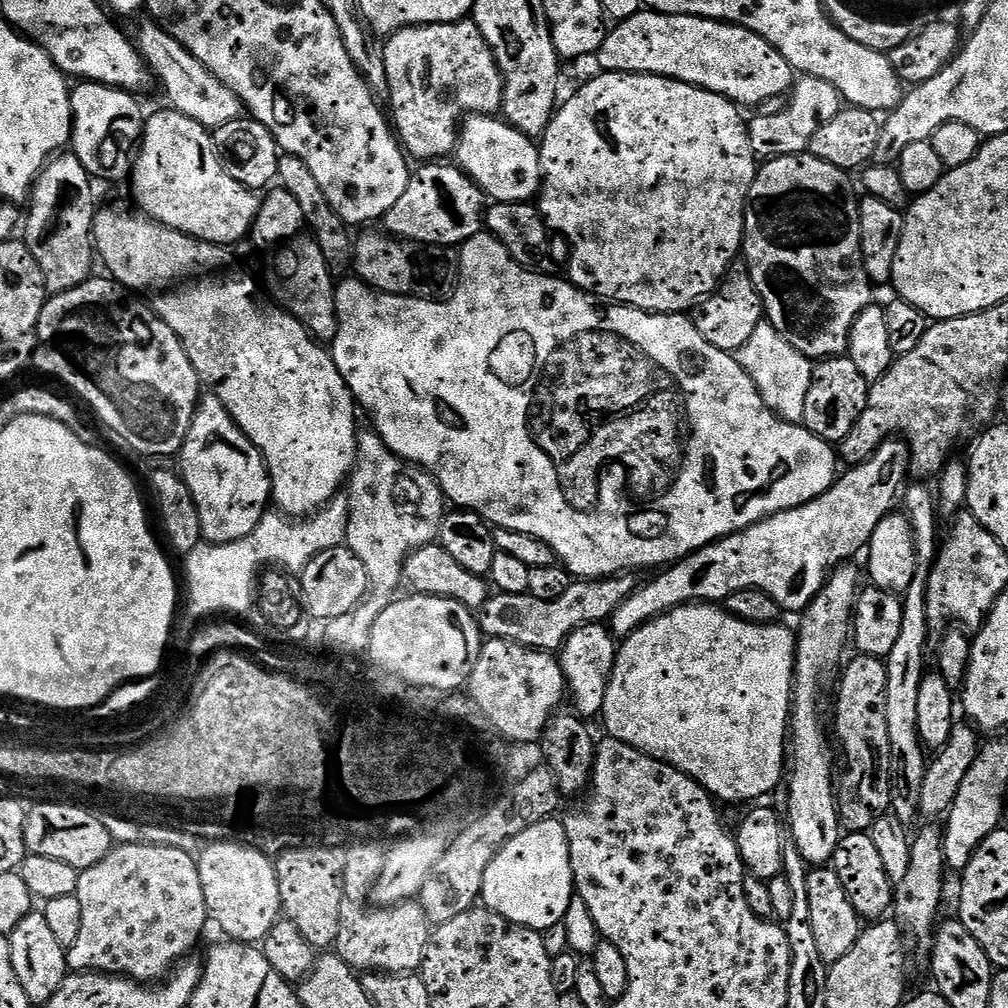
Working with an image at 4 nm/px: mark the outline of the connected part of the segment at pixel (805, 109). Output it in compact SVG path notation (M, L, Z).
M801 79L795 85L791 96L785 103L782 114L770 114L769 116L756 114L753 115L753 120L747 121L750 146L754 150L757 161L767 162L807 153L810 138L814 138L814 134L820 126L826 126L826 122L830 122L840 113L842 107L842 97L839 90L830 86L830 82L822 82L821 80Z

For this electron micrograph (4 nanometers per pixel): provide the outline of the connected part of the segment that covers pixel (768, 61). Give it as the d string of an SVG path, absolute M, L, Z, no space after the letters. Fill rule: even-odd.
M642 10L636 16L631 16L630 18L619 21L619 23L609 31L608 37L602 42L602 46L599 52L596 53L594 60L595 63L598 62L601 64L599 67L605 72L637 72L643 76L665 76L671 80L693 84L695 88L710 90L714 94L726 97L727 100L732 101L732 103L737 106L745 106L744 104L759 106L762 102L766 102L766 98L784 96L794 84L792 67L786 62L786 58L782 58L782 54L778 54L778 50L774 50L774 46L770 46L770 42L766 42L766 38L762 38L758 34L754 34L745 28L740 28L737 24L726 24L722 20L707 20L701 16L666 16L663 12Z

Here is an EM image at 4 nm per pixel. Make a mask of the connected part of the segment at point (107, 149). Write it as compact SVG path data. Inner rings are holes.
M80 82L77 85L77 88L75 85L71 89L71 155L76 156L88 175L97 181L120 180L123 176L125 179L132 170L134 149L141 143L144 134L146 112L140 109L137 97L122 88L95 82Z

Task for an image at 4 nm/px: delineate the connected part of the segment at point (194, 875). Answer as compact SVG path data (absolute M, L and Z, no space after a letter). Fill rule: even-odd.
M116 844L102 862L83 869L76 887L76 897L82 905L82 930L74 946L66 950L69 969L73 973L119 974L141 982L163 981L191 953L188 951L210 924L196 862L197 857L174 846Z

